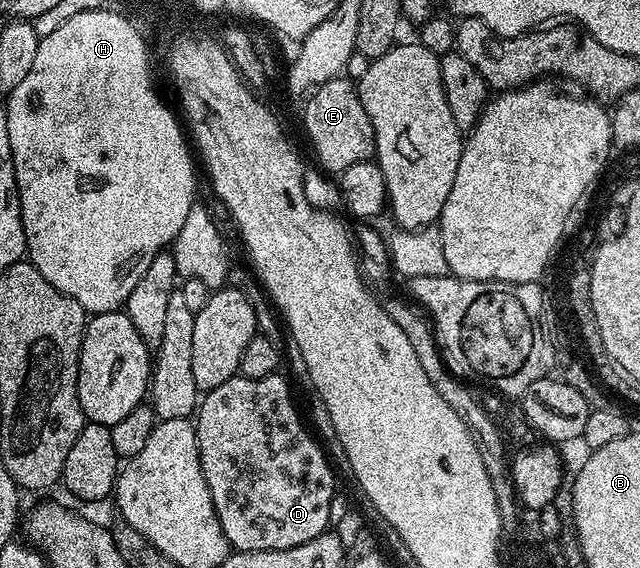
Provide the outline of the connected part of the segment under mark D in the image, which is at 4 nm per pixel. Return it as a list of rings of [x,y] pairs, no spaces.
[[[274,374],[267,378],[247,378],[243,375],[233,376],[223,386],[215,386],[200,397],[195,409],[195,427],[197,445],[199,446],[199,462],[203,470],[203,478],[207,482],[207,490],[211,490],[211,502],[215,506],[215,514],[219,518],[219,526],[223,526],[223,534],[227,538],[230,549],[239,552],[258,552],[259,550],[291,550],[291,546],[303,546],[303,542],[311,542],[311,538],[319,538],[330,527],[328,514],[335,488],[333,488],[333,472],[329,469],[329,460],[325,452],[313,441],[311,433],[305,429],[297,408],[293,405],[293,396],[289,393],[289,384]]]

